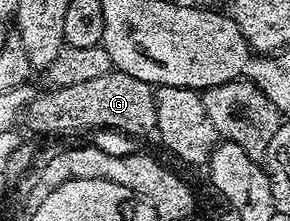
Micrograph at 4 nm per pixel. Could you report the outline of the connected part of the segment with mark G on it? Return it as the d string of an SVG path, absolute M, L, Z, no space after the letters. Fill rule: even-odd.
M111 70L109 74L99 76L93 80L88 80L81 84L68 84L67 86L55 86L47 89L47 94L31 97L29 106L24 111L24 126L30 130L35 130L38 134L74 134L77 130L119 130L122 134L131 134L134 138L146 138L149 134L153 135L158 128L158 115L160 113L158 108L158 99L156 97L155 87L150 86L144 80L136 80L136 76L128 76L123 70Z

